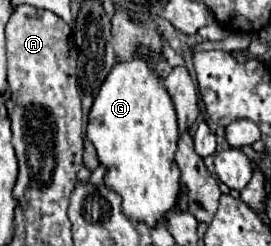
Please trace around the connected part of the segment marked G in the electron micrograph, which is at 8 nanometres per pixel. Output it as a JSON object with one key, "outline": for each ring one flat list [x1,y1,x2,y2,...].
{"outline":[[142,57,116,63,106,75,90,109,88,139,106,167,104,185,122,197,122,211,132,221,156,225,176,203,180,171,174,161,178,147,178,123,174,103]]}

